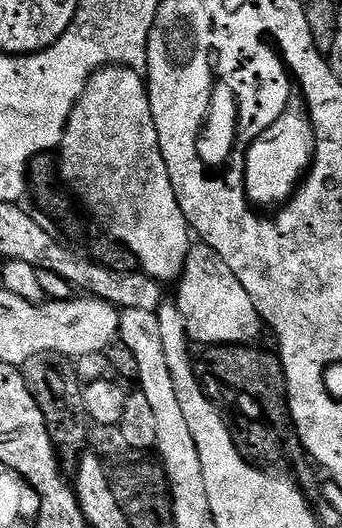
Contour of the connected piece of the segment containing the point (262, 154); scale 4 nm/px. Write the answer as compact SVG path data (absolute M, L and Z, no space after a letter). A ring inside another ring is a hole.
M288 115L279 121L256 147L252 147L252 155L244 155L244 163L251 163L246 171L246 185L249 195L266 202L268 207L276 207L295 194L295 190L307 174L310 167L308 152L311 151L312 139L304 120L297 115Z

